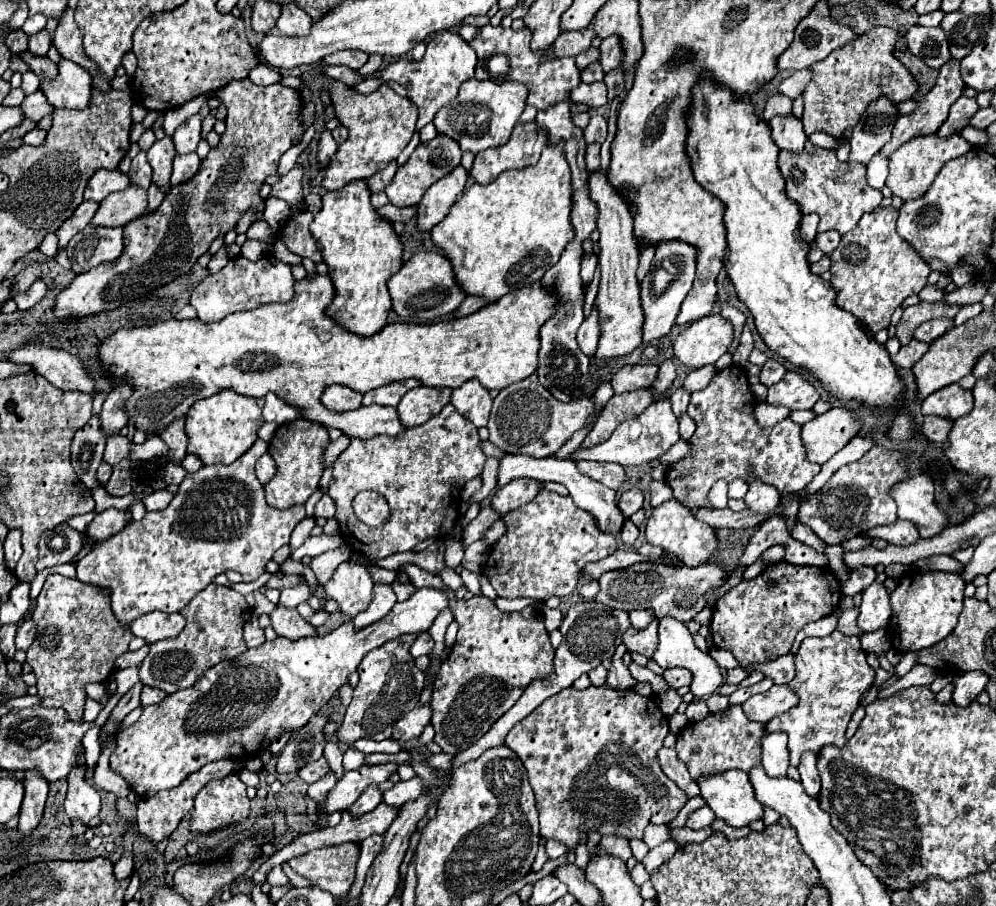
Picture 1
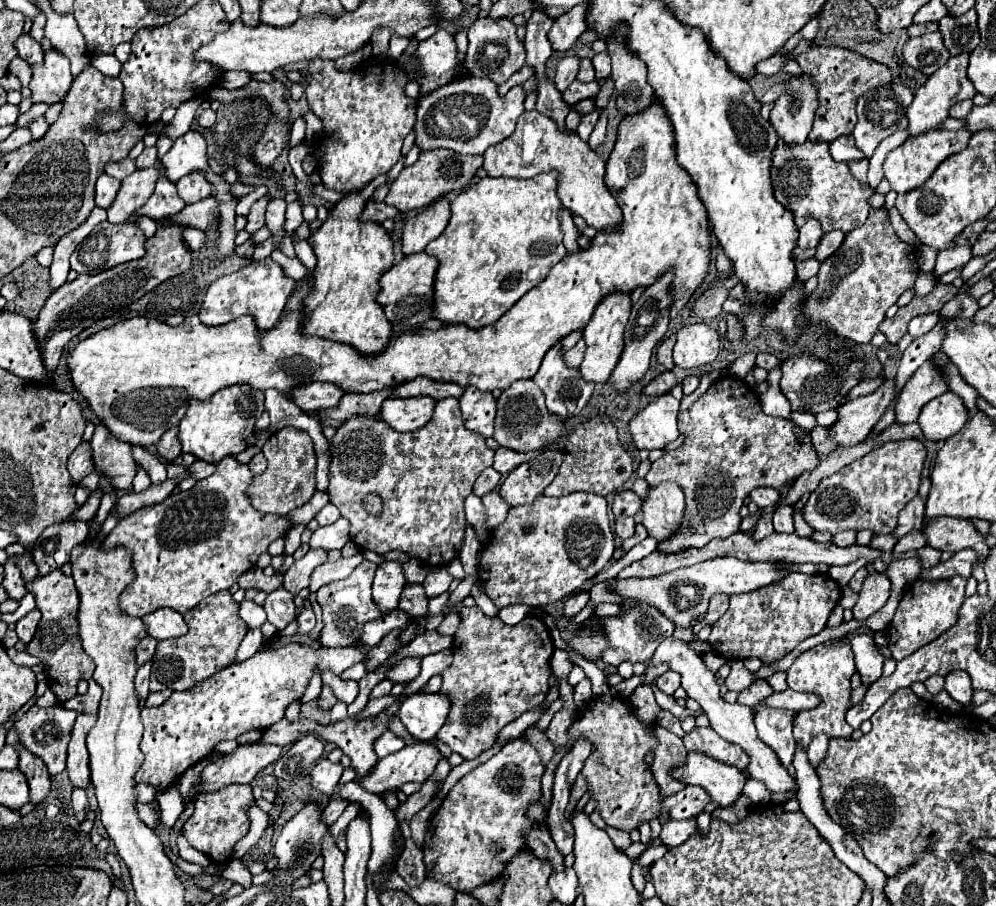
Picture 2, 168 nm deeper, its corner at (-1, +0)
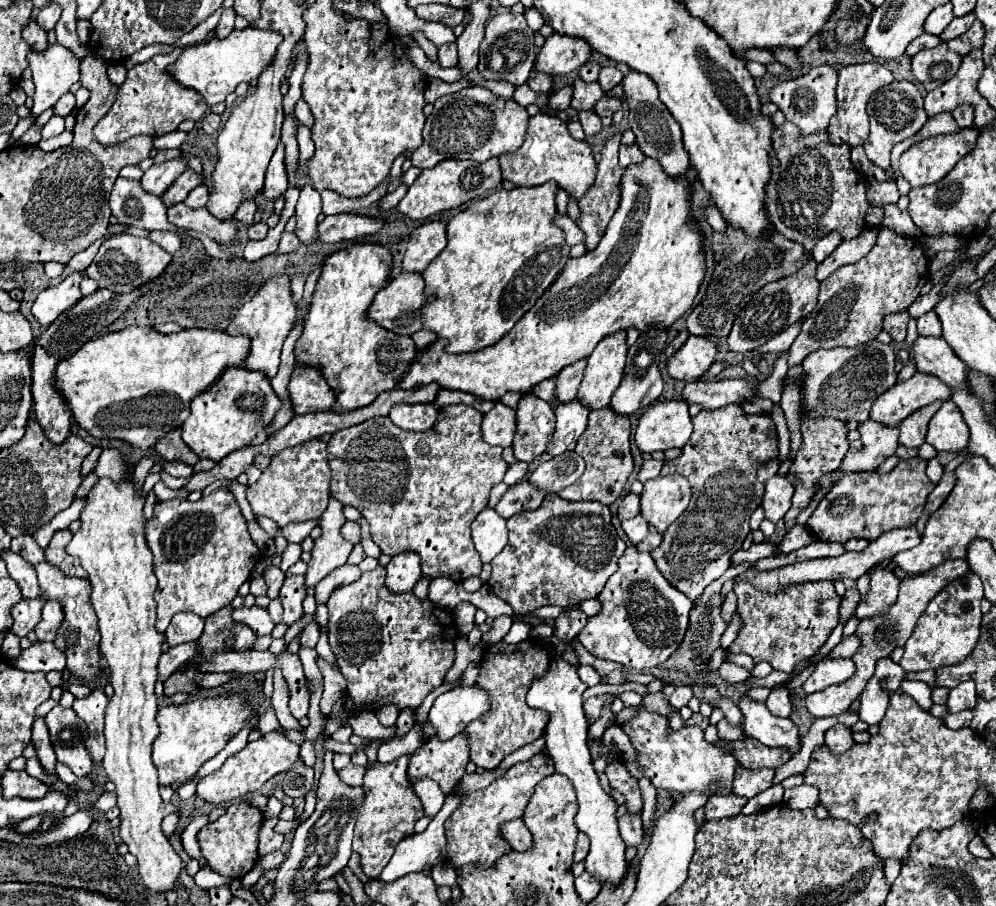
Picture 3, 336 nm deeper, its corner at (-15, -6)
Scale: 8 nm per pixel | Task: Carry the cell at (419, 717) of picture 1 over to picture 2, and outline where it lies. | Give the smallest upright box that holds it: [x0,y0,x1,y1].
[398,693,450,741]

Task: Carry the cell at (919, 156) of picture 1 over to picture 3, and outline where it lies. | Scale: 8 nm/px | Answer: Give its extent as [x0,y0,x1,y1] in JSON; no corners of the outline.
[900,129,978,187]

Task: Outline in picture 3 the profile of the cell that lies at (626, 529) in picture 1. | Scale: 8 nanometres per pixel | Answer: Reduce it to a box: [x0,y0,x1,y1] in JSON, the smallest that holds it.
[622,515,648,543]

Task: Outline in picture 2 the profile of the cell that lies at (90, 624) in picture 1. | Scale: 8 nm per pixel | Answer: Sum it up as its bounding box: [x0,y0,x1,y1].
[26,569,92,705]

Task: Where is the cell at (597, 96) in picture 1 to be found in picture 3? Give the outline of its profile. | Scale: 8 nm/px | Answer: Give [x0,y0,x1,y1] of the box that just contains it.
[570,77,604,111]

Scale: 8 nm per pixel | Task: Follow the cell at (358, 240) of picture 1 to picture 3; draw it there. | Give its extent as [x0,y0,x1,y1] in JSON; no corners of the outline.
[296,245,416,411]

